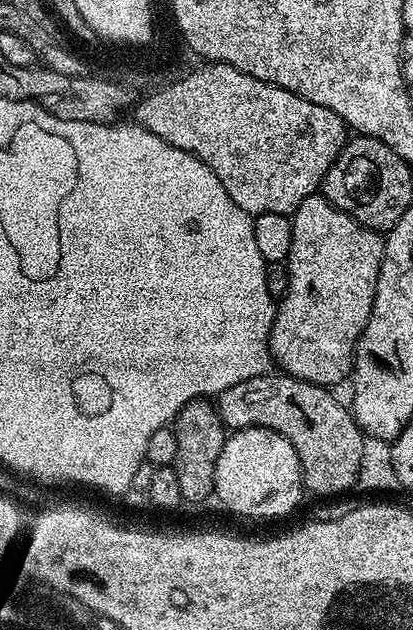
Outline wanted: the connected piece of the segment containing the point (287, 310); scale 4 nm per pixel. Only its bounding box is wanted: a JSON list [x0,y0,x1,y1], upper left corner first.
[270,193,384,388]

